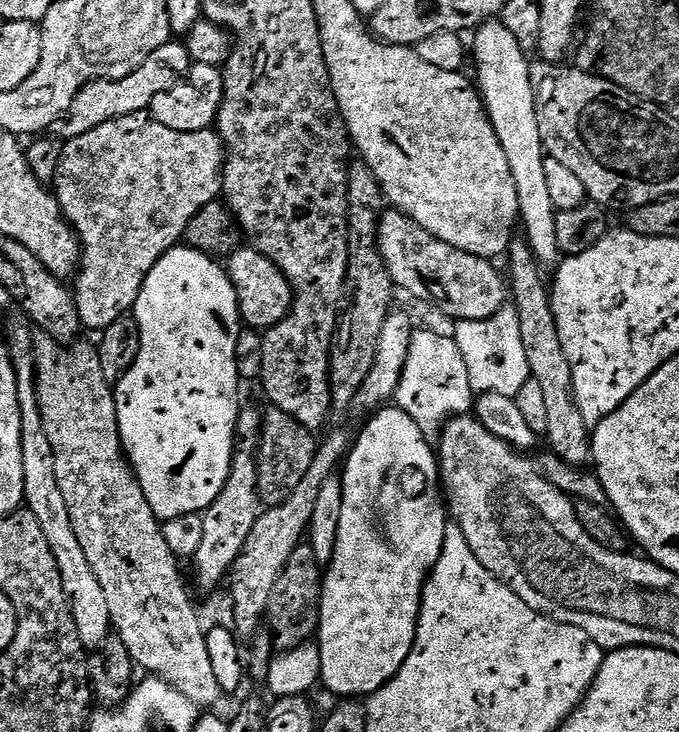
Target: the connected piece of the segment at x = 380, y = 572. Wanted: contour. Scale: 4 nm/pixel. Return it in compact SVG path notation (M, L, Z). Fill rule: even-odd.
M395 406L381 407L373 416L376 417L361 430L360 437L357 440L355 437L342 464L342 519L338 522L338 542L334 546L332 561L326 565L324 572L324 589L320 603L320 627L318 629L320 661L322 662L320 678L323 687L328 687L334 695L340 696L336 698L367 698L377 692L386 682L390 682L390 678L394 678L394 674L398 674L398 670L402 670L402 662L406 662L406 658L414 646L424 583L427 582L428 575L432 573L433 566L436 565L442 554L446 530L450 523L450 513L442 495L438 456L433 445L432 448L428 445L431 444L429 437L422 434L418 422L414 422L414 418L410 418L410 414L406 414Z

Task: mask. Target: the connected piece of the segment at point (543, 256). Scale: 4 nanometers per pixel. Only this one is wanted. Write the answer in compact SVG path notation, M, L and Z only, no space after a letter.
M499 19L487 20L474 33L476 41L470 44L470 52L476 55L475 83L478 85L480 99L488 112L490 122L498 134L498 142L502 142L502 150L506 150L506 162L510 162L510 174L514 174L514 182L518 186L518 206L520 207L519 223L522 225L523 235L536 255L536 262L541 266L559 265L562 253L558 246L558 230L556 229L556 207L550 198L550 186L546 182L546 153L544 143L538 134L538 114L536 113L536 89L532 82L530 60L527 60L526 50L518 46L518 38L506 30Z

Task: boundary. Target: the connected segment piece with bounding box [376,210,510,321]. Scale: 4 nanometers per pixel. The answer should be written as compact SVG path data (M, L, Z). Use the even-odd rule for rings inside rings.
M385 210L380 214L380 225L378 226L378 250L386 262L386 270L390 274L393 285L404 292L409 292L416 300L425 300L428 304L436 304L436 308L446 315L457 320L485 320L498 310L505 307L510 292L506 287L505 277L495 268L491 259L474 254L466 254L466 250L458 250L430 234L430 230L422 230L414 218L410 218L405 212Z

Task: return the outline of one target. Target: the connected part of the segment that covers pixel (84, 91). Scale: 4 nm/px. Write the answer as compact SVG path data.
M180 42L158 46L158 50L154 50L154 54L150 54L150 58L146 58L146 62L142 62L142 66L126 78L94 80L91 84L85 84L58 121L59 139L67 142L78 138L78 134L86 134L86 130L94 130L94 126L102 126L102 122L135 112L148 112L158 94L170 90L189 75L193 62L188 56L188 49L183 43L176 43Z

